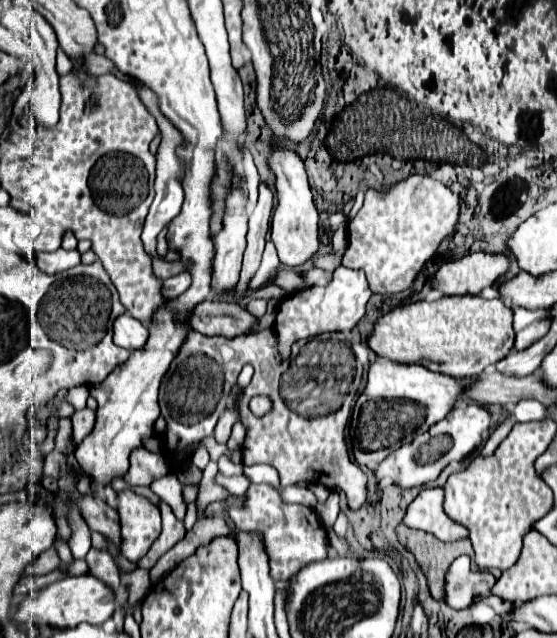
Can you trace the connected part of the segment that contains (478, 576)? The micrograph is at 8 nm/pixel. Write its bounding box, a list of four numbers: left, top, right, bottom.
[445,555,495,609]

